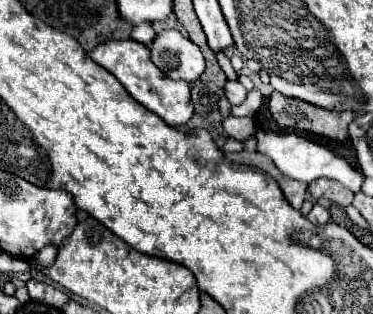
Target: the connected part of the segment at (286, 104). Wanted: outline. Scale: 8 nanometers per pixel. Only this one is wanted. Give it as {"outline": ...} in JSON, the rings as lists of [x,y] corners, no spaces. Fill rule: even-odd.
{"outline":[[[278,91],[268,97],[268,105],[272,117],[280,127],[310,131],[338,141],[344,141],[348,137],[348,125],[354,119],[352,111],[328,111],[306,101],[284,97]]]}

